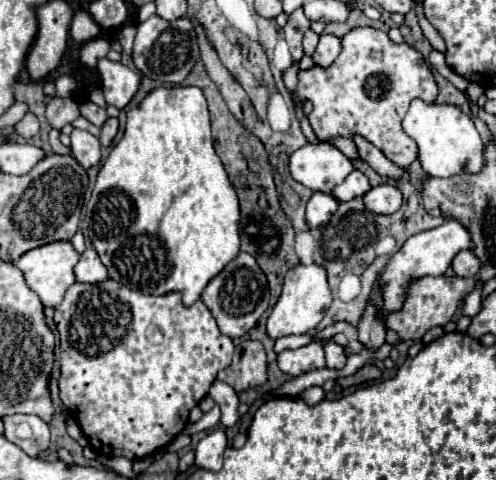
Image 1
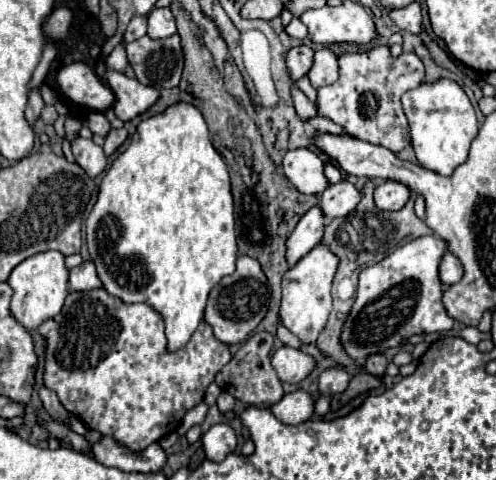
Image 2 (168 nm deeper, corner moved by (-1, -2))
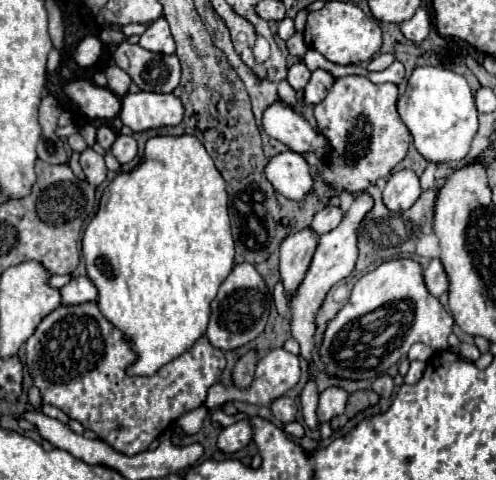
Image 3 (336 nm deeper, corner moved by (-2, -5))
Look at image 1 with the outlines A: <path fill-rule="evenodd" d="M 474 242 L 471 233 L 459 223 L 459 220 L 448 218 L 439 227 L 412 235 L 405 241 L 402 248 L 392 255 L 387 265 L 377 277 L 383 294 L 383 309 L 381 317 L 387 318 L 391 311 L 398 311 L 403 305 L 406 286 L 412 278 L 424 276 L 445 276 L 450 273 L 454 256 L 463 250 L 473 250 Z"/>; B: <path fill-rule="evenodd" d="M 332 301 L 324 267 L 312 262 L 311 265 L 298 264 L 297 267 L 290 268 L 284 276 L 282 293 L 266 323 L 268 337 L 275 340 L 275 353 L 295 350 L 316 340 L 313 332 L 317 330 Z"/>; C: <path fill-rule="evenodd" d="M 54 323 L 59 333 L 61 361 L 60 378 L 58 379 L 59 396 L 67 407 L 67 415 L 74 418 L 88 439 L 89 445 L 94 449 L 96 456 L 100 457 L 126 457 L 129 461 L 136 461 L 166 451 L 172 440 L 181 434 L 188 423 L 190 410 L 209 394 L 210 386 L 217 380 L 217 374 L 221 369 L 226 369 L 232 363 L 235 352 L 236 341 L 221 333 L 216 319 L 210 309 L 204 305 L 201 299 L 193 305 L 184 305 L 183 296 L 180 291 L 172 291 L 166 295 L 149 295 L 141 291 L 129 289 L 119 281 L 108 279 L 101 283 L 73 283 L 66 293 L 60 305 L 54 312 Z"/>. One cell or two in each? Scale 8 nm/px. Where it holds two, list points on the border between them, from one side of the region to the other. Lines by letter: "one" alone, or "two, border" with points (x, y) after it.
A: one
B: two, border (312, 334), (310, 332), (289, 334), (287, 336), (280, 336), (275, 340)
C: one

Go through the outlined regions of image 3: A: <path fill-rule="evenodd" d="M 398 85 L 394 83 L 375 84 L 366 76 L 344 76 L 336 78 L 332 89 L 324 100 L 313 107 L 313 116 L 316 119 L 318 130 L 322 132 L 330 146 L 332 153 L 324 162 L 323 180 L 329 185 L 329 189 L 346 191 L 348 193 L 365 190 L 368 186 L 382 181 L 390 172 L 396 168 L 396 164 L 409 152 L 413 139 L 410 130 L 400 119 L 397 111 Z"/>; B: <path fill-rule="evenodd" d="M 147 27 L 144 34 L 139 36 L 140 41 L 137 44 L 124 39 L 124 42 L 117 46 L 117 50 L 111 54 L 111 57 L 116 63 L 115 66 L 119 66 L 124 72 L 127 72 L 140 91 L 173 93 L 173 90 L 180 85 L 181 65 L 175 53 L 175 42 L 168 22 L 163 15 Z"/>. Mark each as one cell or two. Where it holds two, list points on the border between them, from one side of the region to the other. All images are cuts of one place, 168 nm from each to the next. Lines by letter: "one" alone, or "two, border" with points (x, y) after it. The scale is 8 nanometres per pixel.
A: one
B: two, border (137, 43), (152, 51), (174, 53)

